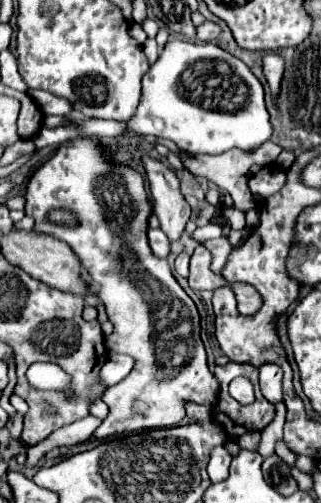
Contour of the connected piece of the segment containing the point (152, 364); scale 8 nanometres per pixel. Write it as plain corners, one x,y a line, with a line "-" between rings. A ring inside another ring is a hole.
91,137
91,139
73,139
67,141
57,149
57,153
45,161
29,179
25,187
25,215
35,219
33,231
51,235
55,239
65,241
71,245
75,255
81,259
81,265
91,275
91,283
99,283
97,297
103,301
109,319
115,323
115,331
111,337
105,339
109,351
127,353
135,357
135,367
129,373
127,379
119,381
117,385
109,387
103,395
103,401
109,407
107,419
101,423
101,427
95,431
95,437
99,441
117,437
117,435
129,435
129,433
143,433
147,429
167,429
175,427
183,417
185,401
195,401
205,407
213,407
219,395
219,381
217,377
207,369
207,355
203,341
199,337
199,313
191,297
181,289
181,285
171,275
169,263
165,259
159,259
153,255
149,241
147,241
147,229
149,229
149,215
153,213
153,203
145,191
145,181
139,171
135,171
131,165
117,165
107,155
105,145
-
51,209
75,209
79,213
79,219
83,225
79,229
59,229
57,225
51,225
47,221
47,213
-
143,291
153,291
153,305
143,297

